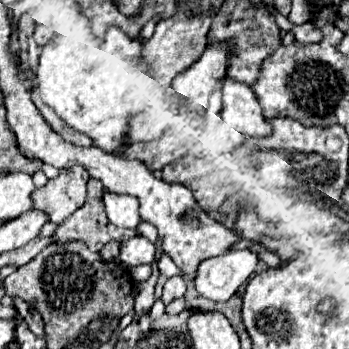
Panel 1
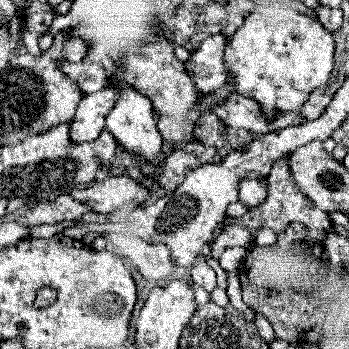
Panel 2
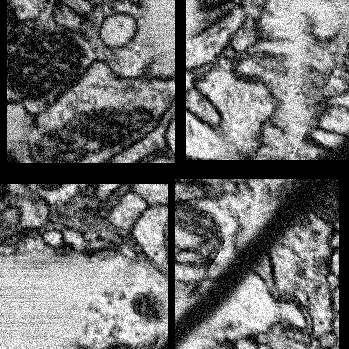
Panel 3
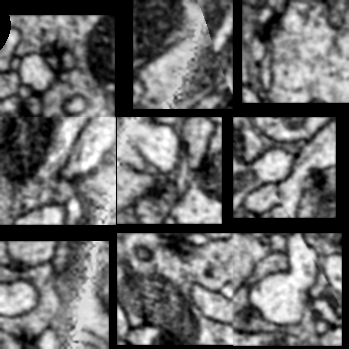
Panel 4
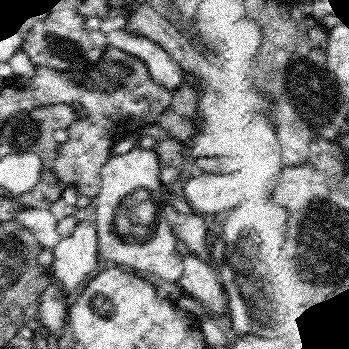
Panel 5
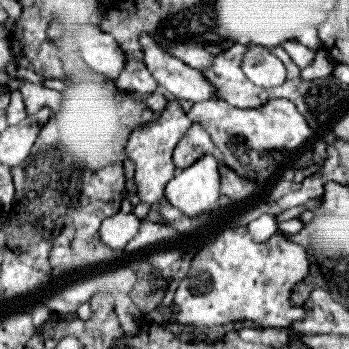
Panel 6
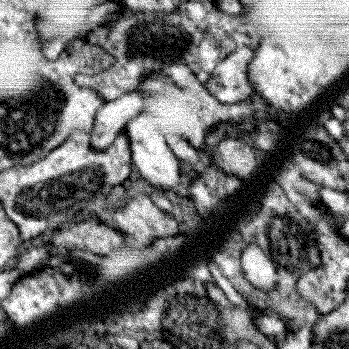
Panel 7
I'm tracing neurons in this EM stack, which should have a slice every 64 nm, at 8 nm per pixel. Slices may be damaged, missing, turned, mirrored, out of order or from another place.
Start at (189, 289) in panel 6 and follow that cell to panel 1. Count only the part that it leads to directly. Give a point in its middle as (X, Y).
(279, 310)

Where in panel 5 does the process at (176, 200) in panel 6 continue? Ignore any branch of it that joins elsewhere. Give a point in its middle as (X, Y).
(207, 193)

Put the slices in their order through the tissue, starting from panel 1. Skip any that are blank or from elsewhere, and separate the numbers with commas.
1, 2, 7, 5, 4, 3, 6

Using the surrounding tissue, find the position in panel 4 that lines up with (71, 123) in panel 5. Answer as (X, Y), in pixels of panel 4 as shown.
(214, 291)

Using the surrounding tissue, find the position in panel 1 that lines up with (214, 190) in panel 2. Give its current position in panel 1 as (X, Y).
(159, 207)

